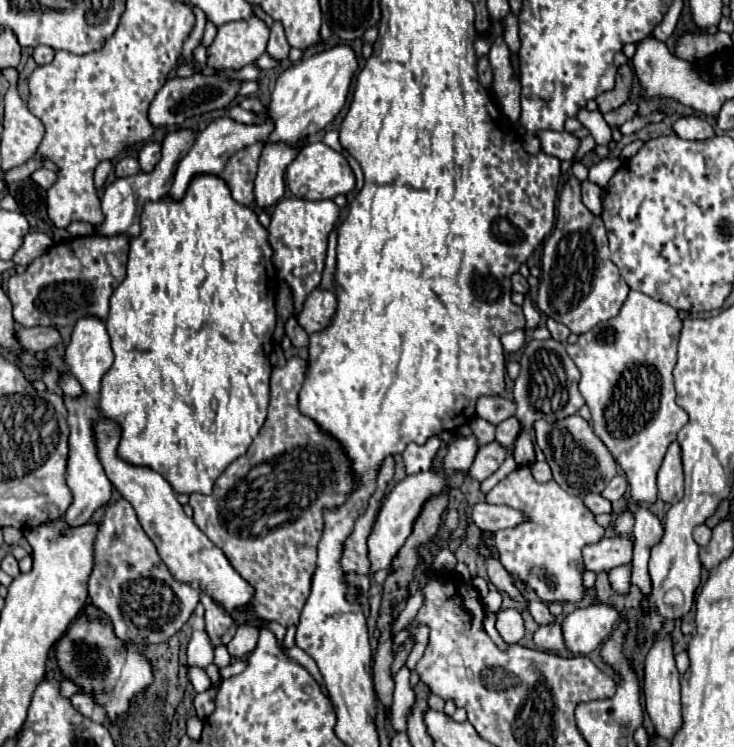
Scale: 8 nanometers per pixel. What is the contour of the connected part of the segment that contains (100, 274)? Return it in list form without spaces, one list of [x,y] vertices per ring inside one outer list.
[[[76,237],[50,247],[34,259],[22,275],[8,281],[8,297],[14,305],[14,321],[22,327],[64,327],[74,325],[84,315],[106,319],[108,301],[124,281],[130,239],[116,237]]]

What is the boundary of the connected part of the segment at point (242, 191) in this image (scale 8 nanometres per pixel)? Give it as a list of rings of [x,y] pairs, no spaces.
[[[248,145],[240,151],[236,151],[228,161],[224,171],[218,175],[226,185],[230,187],[230,193],[236,203],[250,207],[252,201],[252,189],[254,179],[258,171],[258,159],[260,159],[262,145]]]

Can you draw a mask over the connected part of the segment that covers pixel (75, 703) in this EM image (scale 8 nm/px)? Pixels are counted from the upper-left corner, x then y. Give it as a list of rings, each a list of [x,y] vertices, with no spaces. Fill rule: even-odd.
[[[88,693],[72,695],[72,697],[70,697],[70,703],[72,703],[72,707],[74,707],[78,713],[82,713],[84,717],[90,717],[92,711],[94,711],[94,701],[92,701],[92,697],[88,697]]]

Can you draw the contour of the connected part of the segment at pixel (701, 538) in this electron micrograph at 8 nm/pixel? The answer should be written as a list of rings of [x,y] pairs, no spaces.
[[[698,525],[696,529],[694,529],[694,541],[698,543],[698,545],[706,545],[708,541],[710,541],[710,537],[712,537],[712,529],[708,527],[708,525]]]

